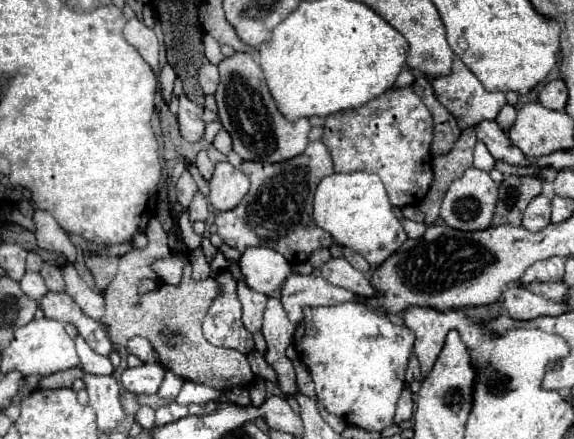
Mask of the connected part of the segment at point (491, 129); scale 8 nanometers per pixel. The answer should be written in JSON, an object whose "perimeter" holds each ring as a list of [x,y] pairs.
{"perimeter":[[[481,121],[477,127],[477,139],[483,141],[489,149],[489,153],[499,159],[499,161],[505,161],[509,165],[531,165],[529,159],[521,153],[521,149],[517,149],[509,137],[499,129],[499,125],[495,121]]]}

